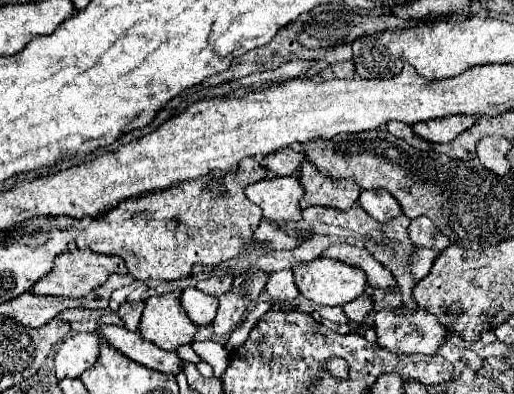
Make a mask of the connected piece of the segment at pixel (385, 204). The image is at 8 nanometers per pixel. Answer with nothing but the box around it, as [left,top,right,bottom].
[359,190,401,222]

